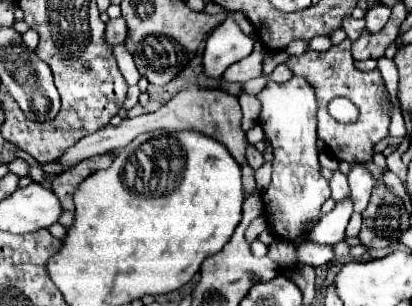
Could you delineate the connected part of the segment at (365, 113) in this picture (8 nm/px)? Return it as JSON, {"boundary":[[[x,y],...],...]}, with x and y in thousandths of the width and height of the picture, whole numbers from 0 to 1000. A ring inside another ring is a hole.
{"boundary":[[[833,127],[823,147],[808,147],[789,173],[765,173],[750,160],[745,173],[735,173],[726,186],[706,186],[697,199],[697,212],[716,245],[735,252],[765,291],[765,317],[774,324],[769,441],[774,441],[774,454],[784,454],[794,467],[794,493],[813,520],[842,526],[852,539],[905,526],[910,474],[925,454],[944,448],[944,376],[939,376],[939,356],[930,343],[939,291],[934,291],[934,271],[930,271],[920,225],[905,225],[905,232],[862,225],[857,186],[852,186],[852,127]],[[813,317],[842,317],[847,330],[857,330],[871,350],[876,376],[871,376],[867,402],[833,408],[799,376],[794,343]]]}

